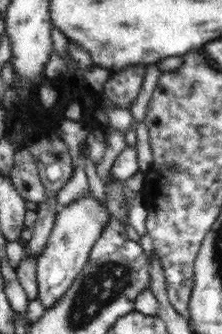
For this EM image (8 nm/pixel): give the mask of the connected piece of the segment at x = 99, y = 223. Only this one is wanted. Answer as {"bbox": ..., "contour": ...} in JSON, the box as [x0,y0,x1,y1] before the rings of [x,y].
{"bbox":[35,190,109,309],"contour":[[[88,190],[80,199],[64,205],[55,216],[46,246],[37,256],[38,298],[35,302],[42,304],[44,309],[53,308],[70,289],[78,274],[82,272],[84,265],[88,263],[90,251],[101,235],[109,216],[106,206],[97,202],[91,190]]]}

